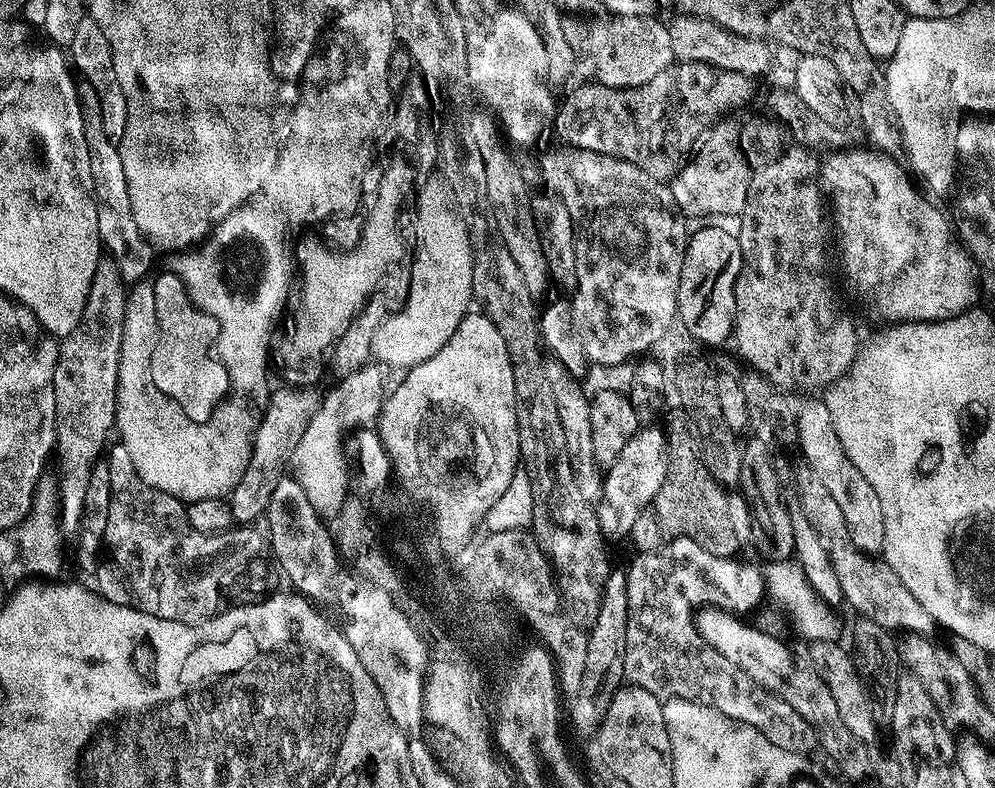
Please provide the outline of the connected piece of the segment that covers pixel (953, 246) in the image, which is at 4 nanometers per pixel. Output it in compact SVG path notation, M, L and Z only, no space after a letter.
M868 150L868 151L870 152L849 151L847 154L844 154L844 155L849 154L849 156L844 156L840 160L840 176L842 179L844 179L844 188L836 188L833 190L833 192L830 192L831 207L832 207L832 204L834 207L836 207L836 224L834 220L834 228L835 228L835 231L836 231L836 228L838 231L840 231L840 240L842 243L844 243L844 272L845 274L848 275L850 279L852 279L853 286L856 287L857 290L860 291L861 294L864 295L865 298L868 299L870 303L872 303L873 310L876 311L877 314L880 315L882 319L892 320L888 322L931 322L934 320L949 320L950 318L954 318L958 314L962 314L963 312L968 311L969 308L973 307L973 305L977 303L976 294L978 292L978 288L976 286L976 272L978 273L978 266L977 264L974 263L974 261L972 261L972 255L970 255L970 253L968 253L968 251L964 249L963 244L961 244L959 239L957 239L957 237L954 235L954 228L953 228L953 225L950 223L950 220L948 224L947 218L944 217L943 214L940 213L939 210L936 209L935 206L932 205L931 202L928 201L927 198L924 197L923 194L920 193L919 190L916 189L914 185L912 185L911 180L908 178L909 173L905 171L905 169L903 168L903 165L897 159L885 156L882 152L878 150Z

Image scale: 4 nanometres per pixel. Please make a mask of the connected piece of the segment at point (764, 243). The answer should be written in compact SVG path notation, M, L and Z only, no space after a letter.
M785 147L778 159L751 177L746 206L739 215L742 222L738 237L742 266L732 291L736 307L734 341L737 354L752 367L755 375L767 380L772 388L810 392L806 394L831 388L848 373L849 366L858 355L856 324L840 309L828 281L830 224L824 221L826 192L820 189L820 164L812 156L815 155L807 148Z

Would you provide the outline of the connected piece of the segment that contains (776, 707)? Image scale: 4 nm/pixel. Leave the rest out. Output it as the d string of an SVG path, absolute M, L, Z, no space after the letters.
M678 537L680 544L675 544L672 540L668 544L663 544L661 548L654 552L640 552L632 560L632 565L627 565L628 585L626 594L628 595L628 625L626 626L626 666L624 674L629 685L650 690L661 702L669 700L688 700L691 704L702 704L707 708L718 710L726 714L732 720L742 722L746 726L754 726L774 746L782 746L782 750L793 752L802 757L807 757L808 752L817 751L818 741L814 726L790 706L782 698L775 696L772 692L767 692L761 684L754 682L730 658L722 658L718 650L708 646L704 640L696 640L700 633L698 628L688 628L688 615L693 613L688 609L688 604L684 604L684 588L688 588L688 544L690 538Z

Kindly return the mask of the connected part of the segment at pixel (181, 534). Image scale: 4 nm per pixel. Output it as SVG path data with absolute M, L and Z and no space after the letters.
M119 442L113 443L111 447L107 449L106 459L108 469L110 470L110 514L108 515L106 534L104 535L106 552L108 548L108 561L96 572L96 584L94 583L95 591L103 596L105 600L109 600L115 604L121 604L122 606L128 606L139 612L145 612L154 618L162 618L170 622L182 622L183 624L201 624L204 620L209 620L211 616L216 615L218 609L221 607L220 596L222 600L222 584L220 588L220 575L222 575L227 568L232 568L231 570L245 568L246 565L252 560L257 559L257 557L265 551L266 540L262 535L261 529L259 528L259 532L256 526L236 526L226 532L202 534L190 526L190 522L186 518L185 505L181 500L174 498L170 494L166 494L162 490L146 486L146 482L142 482L142 478L138 478L138 470L134 470L134 461L131 460L130 454L126 451L124 444Z

